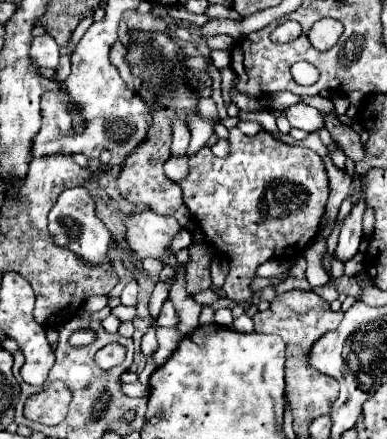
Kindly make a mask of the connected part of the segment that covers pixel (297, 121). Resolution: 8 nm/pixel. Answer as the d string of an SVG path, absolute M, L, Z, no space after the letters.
M305 103L301 105L293 105L285 111L291 127L297 127L297 129L303 129L307 133L315 133L315 131L321 131L325 129L325 117L315 109L315 107L309 107Z

